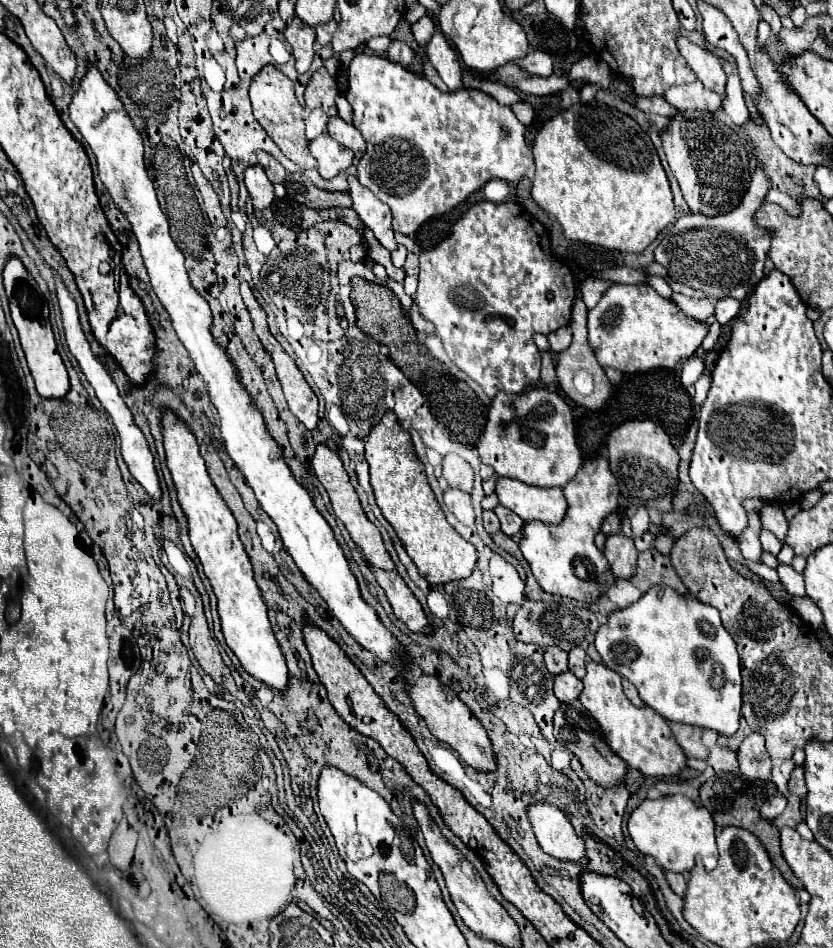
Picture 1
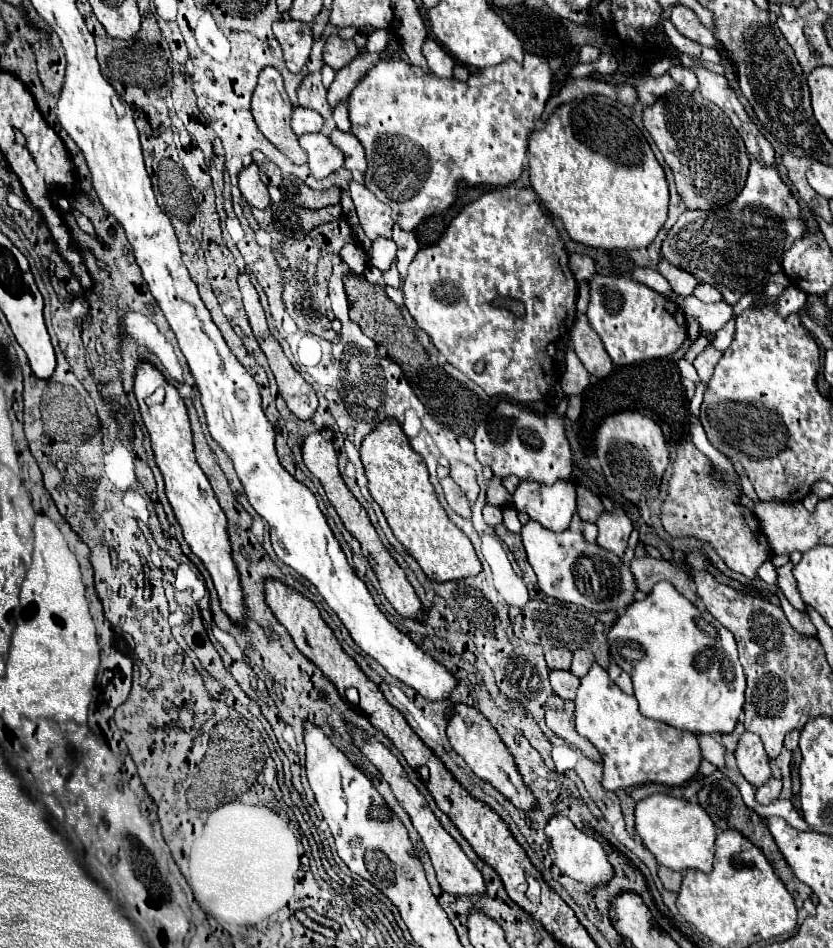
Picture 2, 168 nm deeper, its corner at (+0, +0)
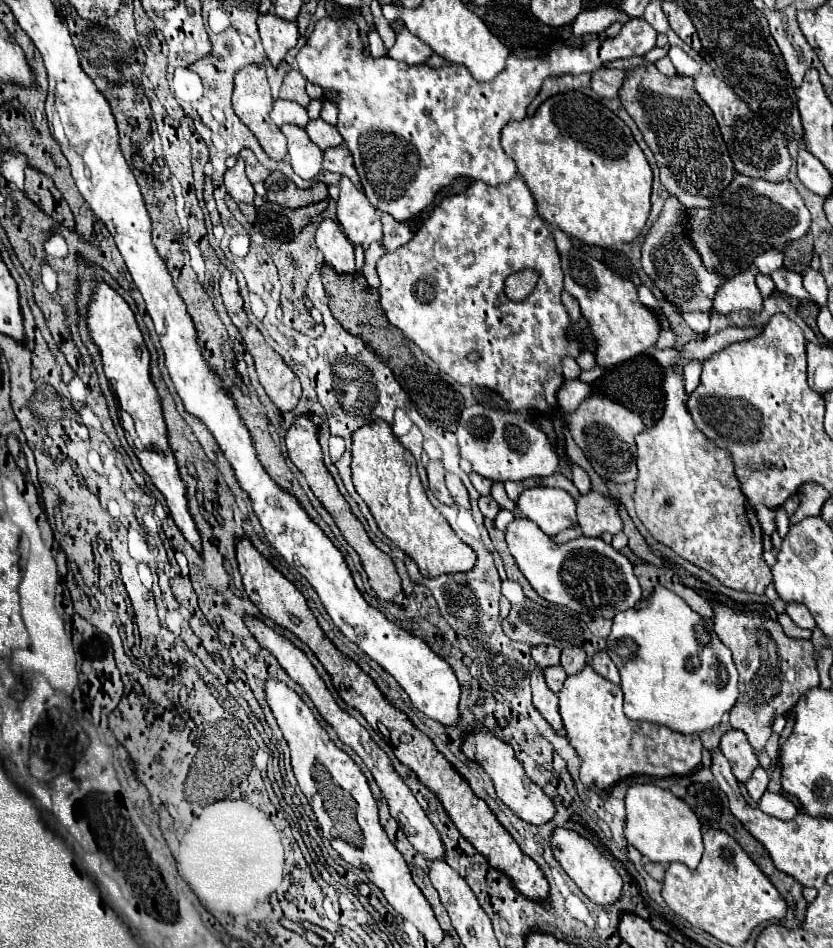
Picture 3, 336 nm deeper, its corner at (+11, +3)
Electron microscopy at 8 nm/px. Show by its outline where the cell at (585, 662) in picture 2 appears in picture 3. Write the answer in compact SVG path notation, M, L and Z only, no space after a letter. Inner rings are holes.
M564 648L562 650L562 668L566 674L576 674L586 666L586 654L580 648Z

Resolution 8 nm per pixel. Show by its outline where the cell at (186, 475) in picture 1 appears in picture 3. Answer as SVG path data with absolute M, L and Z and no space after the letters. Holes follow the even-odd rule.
M100 282L96 286L96 292L94 292L90 308L88 308L86 324L90 328L90 334L96 342L96 346L102 352L104 372L106 372L106 378L110 380L110 386L114 388L120 410L128 412L134 418L136 436L132 438L126 432L126 438L128 438L134 454L138 456L140 466L150 476L152 484L164 494L166 504L170 508L170 514L172 514L176 526L180 528L180 532L184 534L184 538L202 554L202 536L200 536L200 530L192 518L192 512L188 506L186 484L180 476L178 462L176 462L174 452L168 444L168 428L164 422L160 394L158 394L158 390L152 382L152 376L150 376L150 352L142 340L134 312L130 310L130 306L126 304L126 300L122 296L118 296L110 286Z

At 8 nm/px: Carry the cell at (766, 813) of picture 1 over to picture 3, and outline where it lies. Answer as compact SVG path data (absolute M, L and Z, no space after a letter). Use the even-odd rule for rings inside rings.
M756 768L752 778L746 782L746 788L748 788L748 794L752 796L754 802L760 800L760 796L766 792L766 786L768 786L768 774L764 768Z

